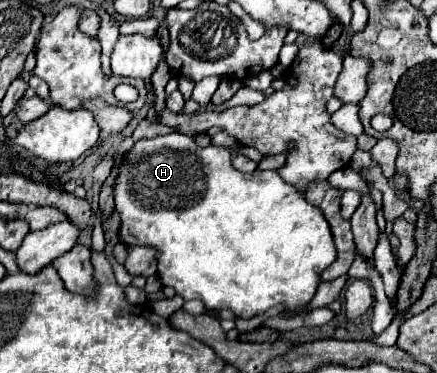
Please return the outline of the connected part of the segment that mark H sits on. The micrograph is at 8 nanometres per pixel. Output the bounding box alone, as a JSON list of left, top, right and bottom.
[114,132,336,318]

